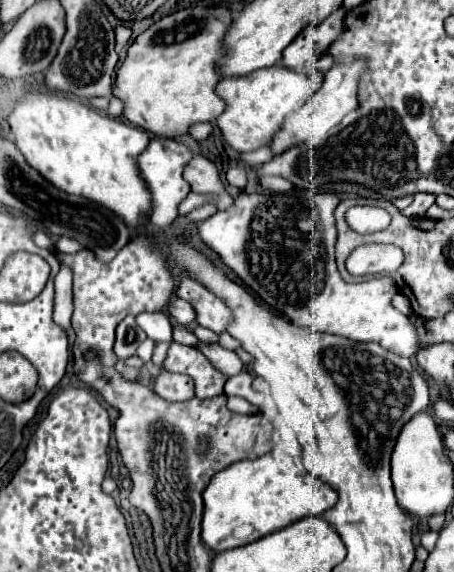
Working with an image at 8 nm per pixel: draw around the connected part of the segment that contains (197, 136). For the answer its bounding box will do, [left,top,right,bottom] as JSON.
[188,124,212,140]

